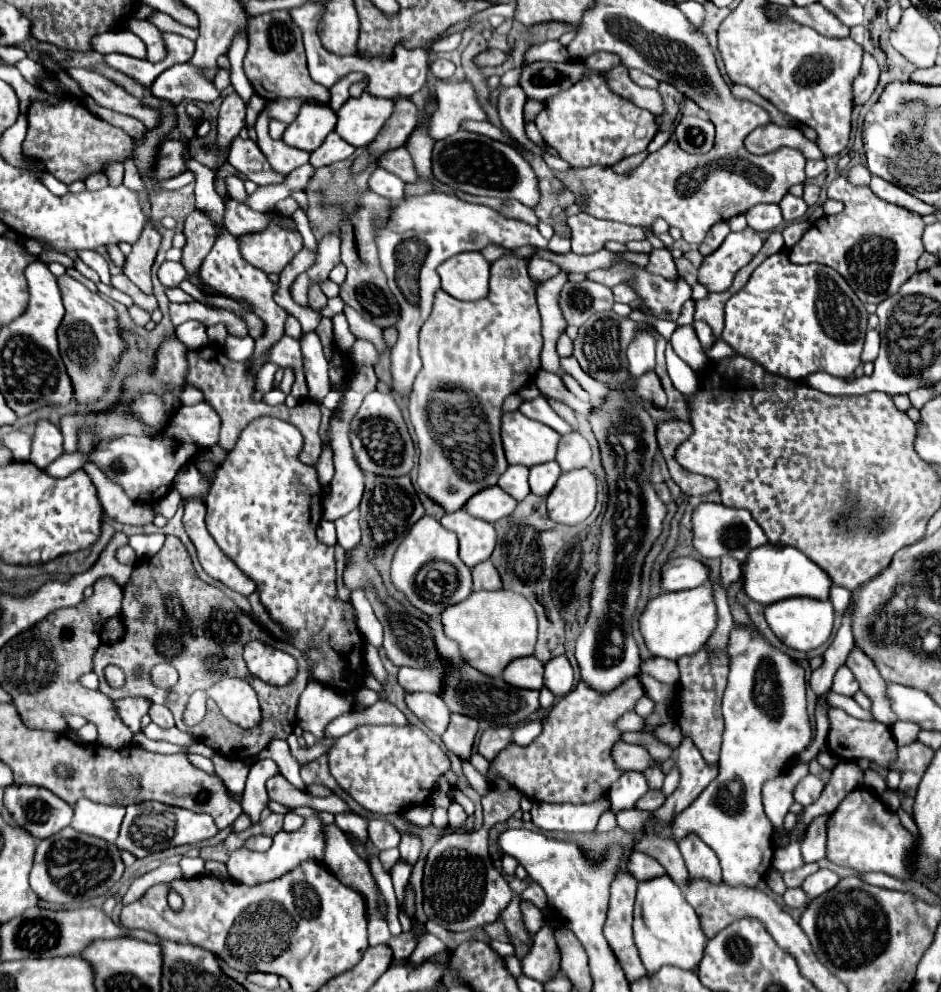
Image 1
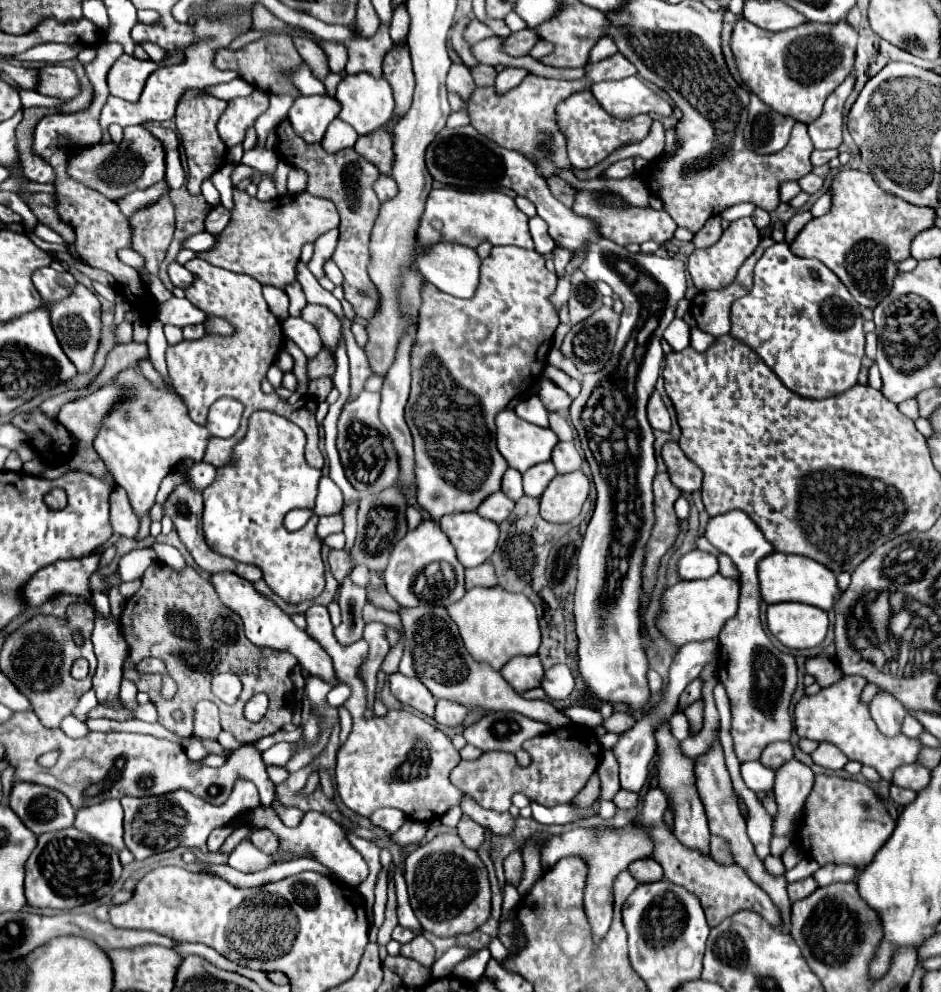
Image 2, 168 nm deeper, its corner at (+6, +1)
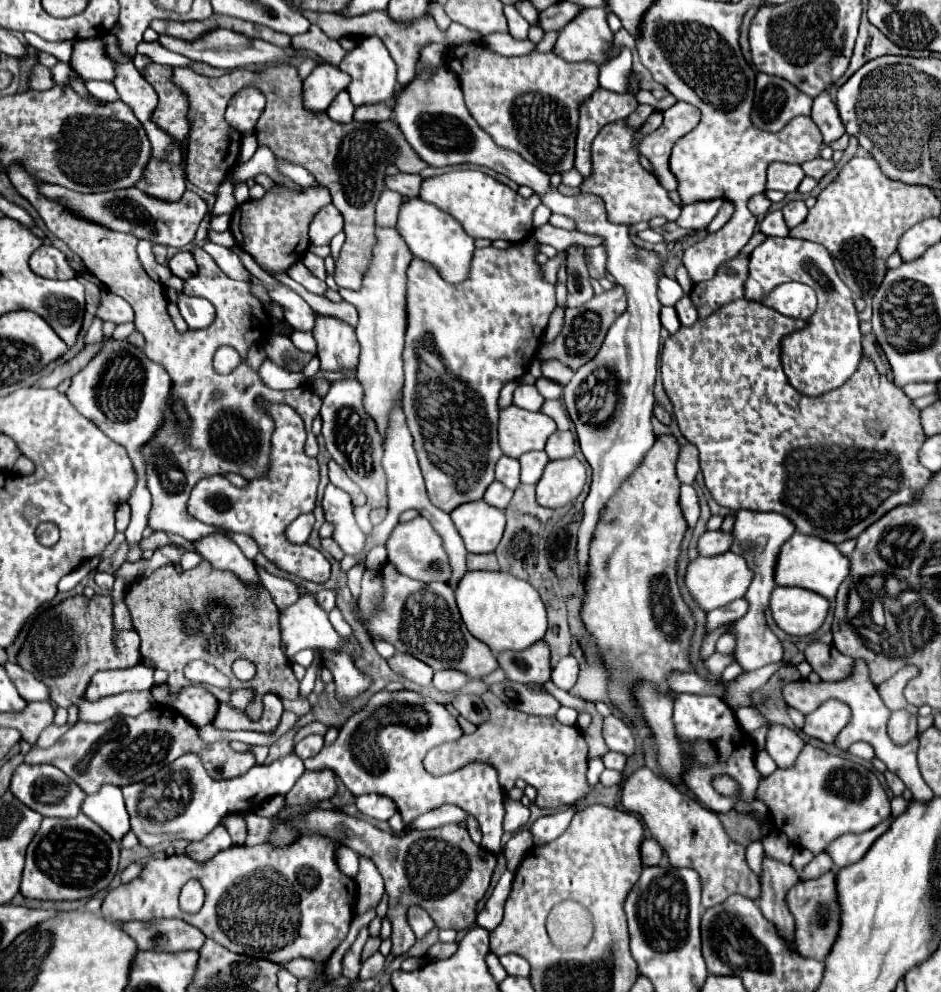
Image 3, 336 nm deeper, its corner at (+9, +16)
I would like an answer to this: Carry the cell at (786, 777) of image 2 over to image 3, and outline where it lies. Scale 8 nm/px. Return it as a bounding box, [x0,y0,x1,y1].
[765,724,805,768]

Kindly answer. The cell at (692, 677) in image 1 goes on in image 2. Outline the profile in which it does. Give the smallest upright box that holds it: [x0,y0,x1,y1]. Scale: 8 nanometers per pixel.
[694,739,792,933]

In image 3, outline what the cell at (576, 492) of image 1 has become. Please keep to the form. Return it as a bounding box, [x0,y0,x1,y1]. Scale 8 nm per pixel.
[537,456,587,508]

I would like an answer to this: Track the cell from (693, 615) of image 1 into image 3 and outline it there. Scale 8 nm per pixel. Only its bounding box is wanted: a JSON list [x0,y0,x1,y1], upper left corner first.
[687,552,753,612]

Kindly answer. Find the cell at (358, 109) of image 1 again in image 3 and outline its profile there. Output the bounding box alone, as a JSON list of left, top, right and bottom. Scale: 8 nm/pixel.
[339,36,397,106]

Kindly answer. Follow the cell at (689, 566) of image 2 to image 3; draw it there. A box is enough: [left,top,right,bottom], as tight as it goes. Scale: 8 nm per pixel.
[697,530,733,556]

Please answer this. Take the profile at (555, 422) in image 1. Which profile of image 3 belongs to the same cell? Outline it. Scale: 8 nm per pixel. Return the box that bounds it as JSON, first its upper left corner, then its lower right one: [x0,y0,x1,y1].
[513,384,543,412]

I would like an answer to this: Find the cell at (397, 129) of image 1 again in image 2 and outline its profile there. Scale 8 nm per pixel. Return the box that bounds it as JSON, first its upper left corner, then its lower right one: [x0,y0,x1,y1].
[384,43,414,119]

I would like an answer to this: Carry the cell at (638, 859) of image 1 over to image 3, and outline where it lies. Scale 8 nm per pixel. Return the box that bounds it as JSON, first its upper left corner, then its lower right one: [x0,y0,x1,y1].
[641,838,663,866]

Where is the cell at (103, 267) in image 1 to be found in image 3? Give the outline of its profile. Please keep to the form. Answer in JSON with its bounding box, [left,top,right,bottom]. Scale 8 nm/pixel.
[85,320,103,346]

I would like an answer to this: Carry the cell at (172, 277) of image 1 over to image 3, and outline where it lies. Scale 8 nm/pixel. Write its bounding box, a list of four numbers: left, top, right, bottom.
[169,252,197,280]

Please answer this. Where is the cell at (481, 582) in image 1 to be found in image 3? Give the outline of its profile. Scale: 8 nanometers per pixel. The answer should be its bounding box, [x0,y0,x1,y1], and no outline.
[467,554,499,570]

